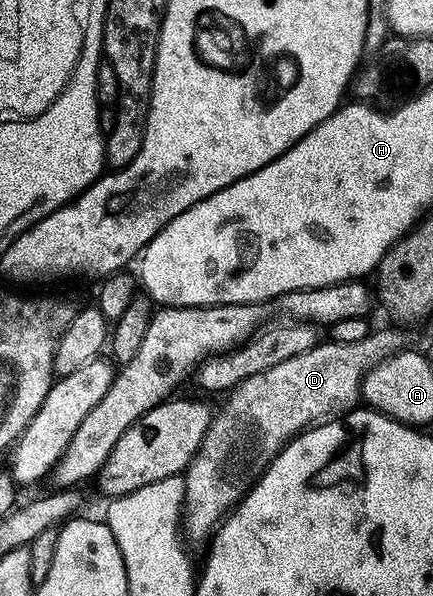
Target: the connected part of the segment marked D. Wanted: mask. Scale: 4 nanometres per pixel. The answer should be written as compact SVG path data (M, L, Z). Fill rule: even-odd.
M397 326L382 327L371 330L360 341L318 341L314 347L298 356L289 357L278 365L255 373L246 380L240 381L228 391L226 404L217 408L210 420L208 433L194 455L193 461L184 472L186 496L182 502L182 522L187 540L209 540L222 520L237 507L238 502L250 491L251 487L266 468L281 452L290 440L295 439L307 427L321 423L331 417L337 417L351 409L357 408L362 393L362 379L382 359L403 350L402 335Z

